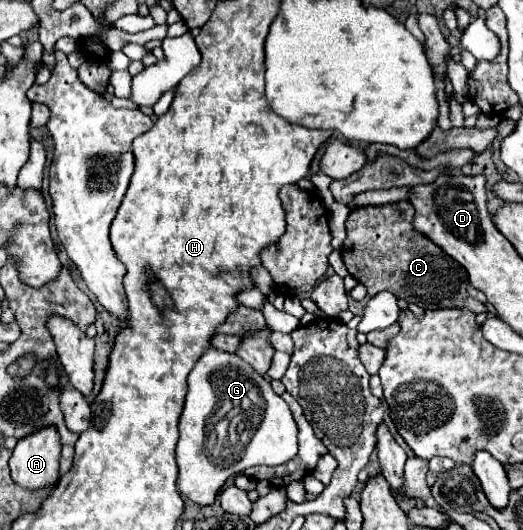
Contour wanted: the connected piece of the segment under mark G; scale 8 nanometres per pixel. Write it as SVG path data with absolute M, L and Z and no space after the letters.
M211 346L189 374L189 392L179 420L179 492L209 506L229 476L259 464L285 464L295 458L295 452L297 424L285 400L243 358Z

